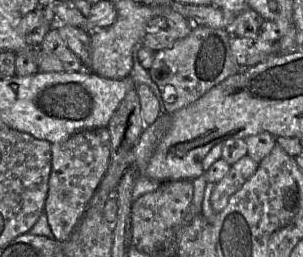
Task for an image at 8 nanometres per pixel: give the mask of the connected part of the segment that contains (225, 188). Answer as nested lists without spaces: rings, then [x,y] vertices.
[[[245,155],[231,165],[228,174],[216,185],[211,196],[211,205],[216,213],[222,212],[234,195],[256,172],[259,164],[249,155]]]

